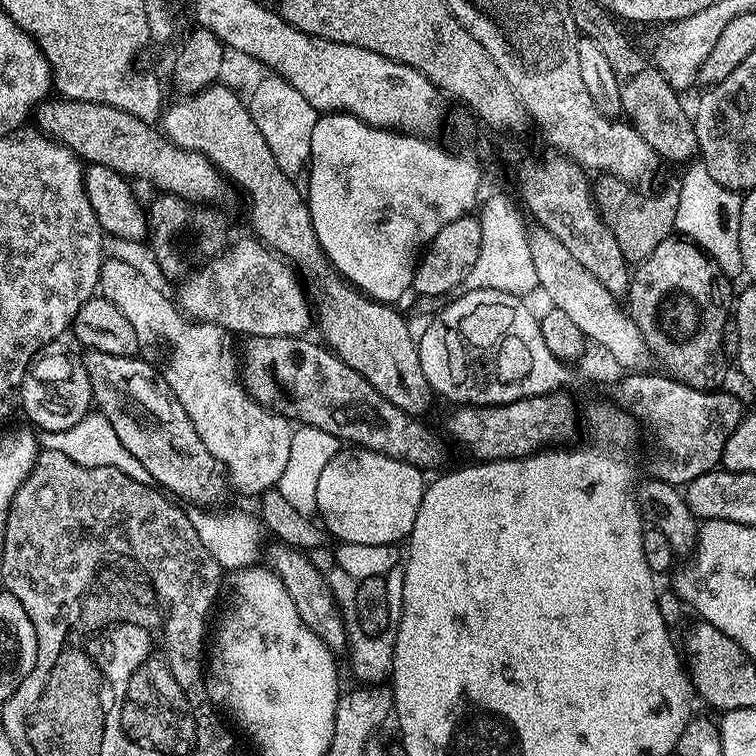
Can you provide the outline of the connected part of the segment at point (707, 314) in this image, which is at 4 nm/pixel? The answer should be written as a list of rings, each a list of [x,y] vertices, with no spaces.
[[[687,238],[663,240],[644,260],[639,261],[626,293],[636,332],[646,338],[653,353],[673,368],[675,375],[691,388],[716,390],[724,380],[726,357],[722,350],[722,334],[730,324],[730,305],[734,300],[734,288],[722,269]]]

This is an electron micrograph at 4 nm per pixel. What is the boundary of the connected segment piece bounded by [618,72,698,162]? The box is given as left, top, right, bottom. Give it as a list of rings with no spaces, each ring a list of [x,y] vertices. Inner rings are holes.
[[[653,72],[648,76],[640,74],[640,80],[632,80],[632,84],[624,88],[624,99],[618,104],[626,115],[632,116],[630,120],[636,132],[663,161],[666,159],[688,162],[698,152],[696,126],[693,117],[689,113],[688,116],[684,113],[684,108],[672,89],[671,83],[661,83],[660,74],[655,75]]]

